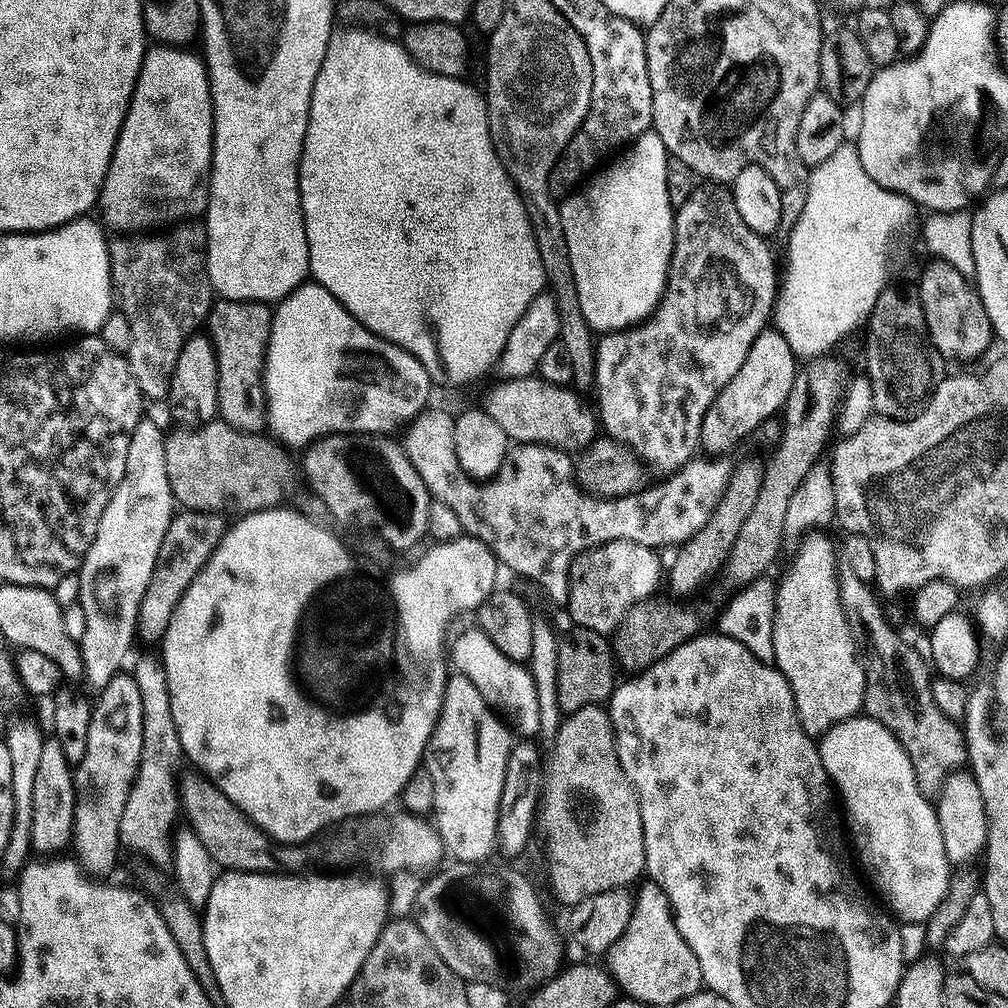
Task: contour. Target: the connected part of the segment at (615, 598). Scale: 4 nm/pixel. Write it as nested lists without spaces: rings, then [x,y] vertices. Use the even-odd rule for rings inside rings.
[[[629,540],[606,542],[591,548],[589,552],[581,552],[572,564],[572,581],[566,605],[573,625],[605,634],[615,633],[624,621],[625,614],[635,604],[657,595],[656,587],[662,584],[660,556],[657,549]]]

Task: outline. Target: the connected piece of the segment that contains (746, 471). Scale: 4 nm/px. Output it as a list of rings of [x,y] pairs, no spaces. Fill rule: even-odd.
[[[744,460],[737,463],[732,470],[732,477],[728,483],[726,494],[722,496],[722,502],[714,510],[710,522],[694,534],[685,544],[679,545],[676,557],[672,560],[672,569],[667,569],[666,584],[673,588],[675,595],[680,598],[688,598],[691,592],[696,592],[712,575],[719,573],[728,560],[730,550],[738,538],[738,530],[742,530],[742,522],[754,510],[754,502],[758,502],[758,490],[762,490],[764,481],[764,464],[756,460]]]

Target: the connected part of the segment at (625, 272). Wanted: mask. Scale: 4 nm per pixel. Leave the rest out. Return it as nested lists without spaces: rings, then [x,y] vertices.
[[[651,130],[643,132],[616,158],[616,164],[609,168],[601,167],[591,179],[581,183],[559,201],[562,230],[566,230],[566,246],[570,250],[570,270],[578,290],[578,306],[582,306],[582,318],[586,318],[596,334],[633,328],[635,324],[643,324],[644,319],[652,315],[652,311],[664,299],[674,250],[676,218],[667,193],[669,155],[662,138],[658,138],[658,134]]]

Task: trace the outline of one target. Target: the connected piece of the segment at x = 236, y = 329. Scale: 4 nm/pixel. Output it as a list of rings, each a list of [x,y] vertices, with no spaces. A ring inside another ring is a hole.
[[[217,299],[208,311],[206,335],[214,346],[218,366],[219,419],[240,432],[265,431],[268,403],[264,397],[264,355],[272,329],[273,309],[258,300]]]

